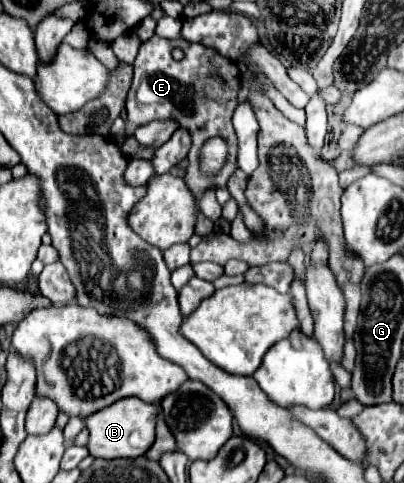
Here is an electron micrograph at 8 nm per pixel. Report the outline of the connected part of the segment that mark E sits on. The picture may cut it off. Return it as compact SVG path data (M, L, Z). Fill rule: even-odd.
M153 35L145 43L141 43L133 67L135 67L133 85L131 85L131 89L129 89L131 93L127 97L129 121L133 121L135 125L145 125L147 121L153 121L153 119L167 119L167 117L177 119L179 125L185 127L193 137L193 147L189 151L189 167L187 167L187 175L185 175L185 183L189 185L195 199L199 199L201 193L207 187L225 187L229 175L237 169L237 161L235 161L235 157L237 157L237 135L235 135L233 125L231 125L231 117L233 117L233 111L237 107L237 89L239 89L239 69L237 69L237 65L233 61L221 57L215 49L205 47L201 43L189 43L189 41L183 41L183 39L171 41L171 39L163 39L163 37ZM177 47L183 51L181 61L175 61L173 55L171 55L171 51L177 49ZM211 137L221 137L227 143L227 161L217 175L205 175L201 171L201 165L199 165L201 147Z

